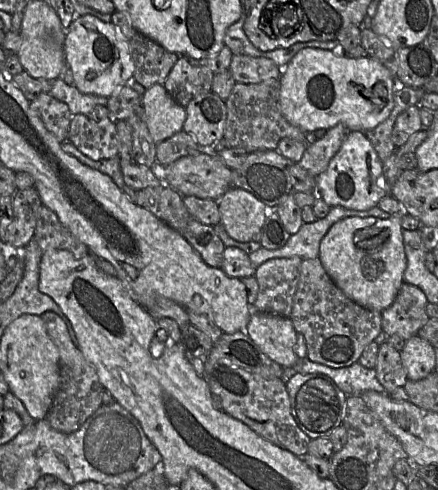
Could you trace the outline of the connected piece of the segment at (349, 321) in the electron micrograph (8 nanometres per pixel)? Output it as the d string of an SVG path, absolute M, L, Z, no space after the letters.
M302 260L300 278L293 299L290 320L303 335L307 358L332 368L358 362L364 349L382 332L381 312L362 307L348 299L335 285L320 260Z

